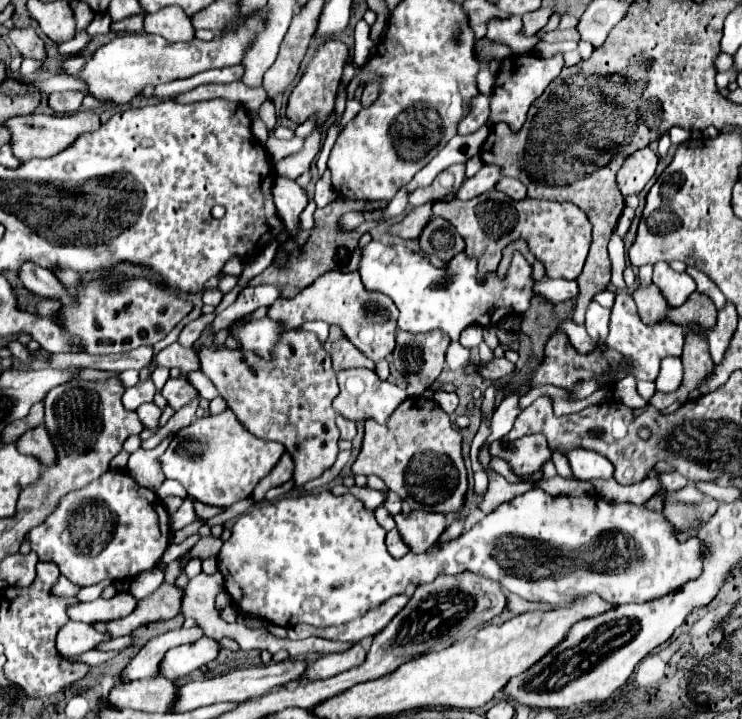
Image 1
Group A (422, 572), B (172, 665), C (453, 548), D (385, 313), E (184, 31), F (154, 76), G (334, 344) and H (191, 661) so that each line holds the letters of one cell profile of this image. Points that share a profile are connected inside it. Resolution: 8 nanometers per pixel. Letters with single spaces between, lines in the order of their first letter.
A C
B H
D
E
F
G

